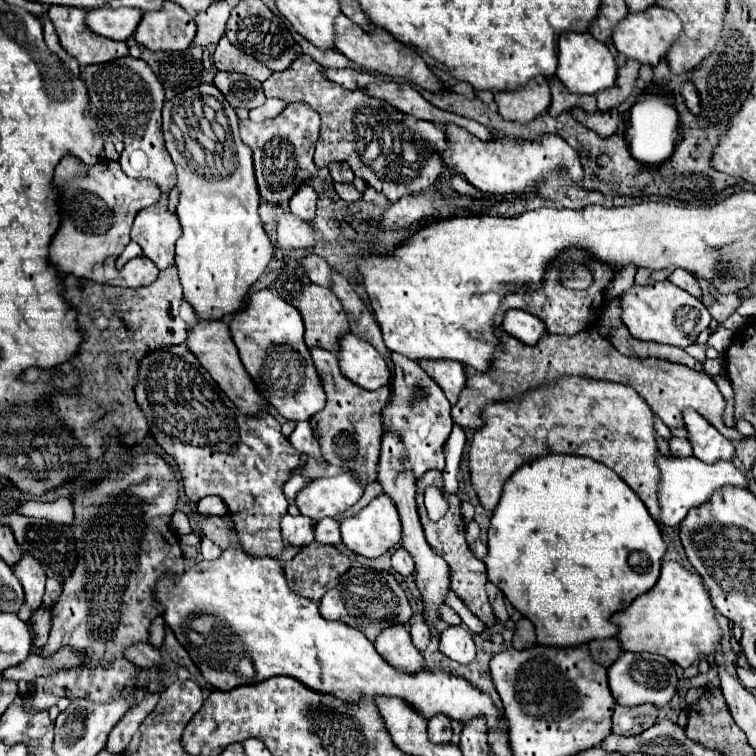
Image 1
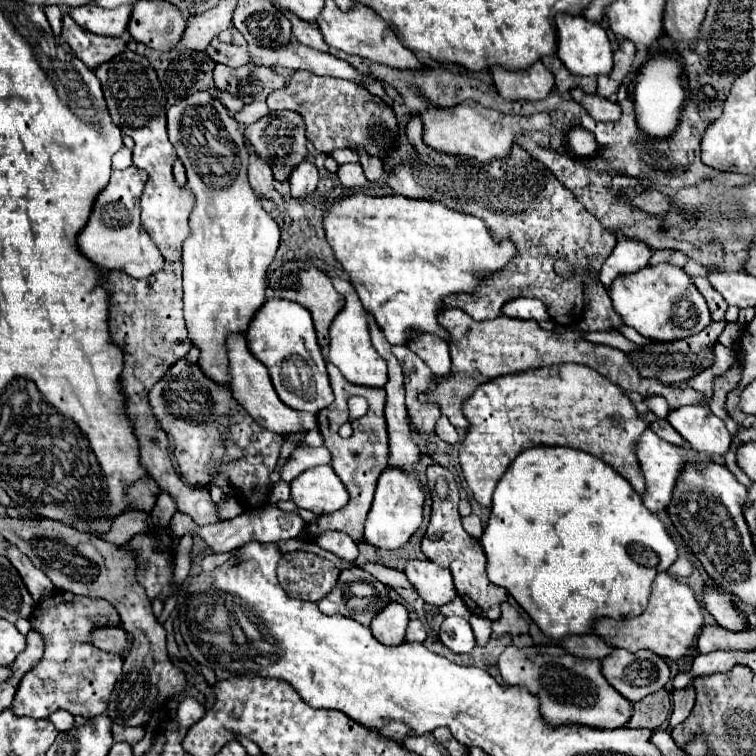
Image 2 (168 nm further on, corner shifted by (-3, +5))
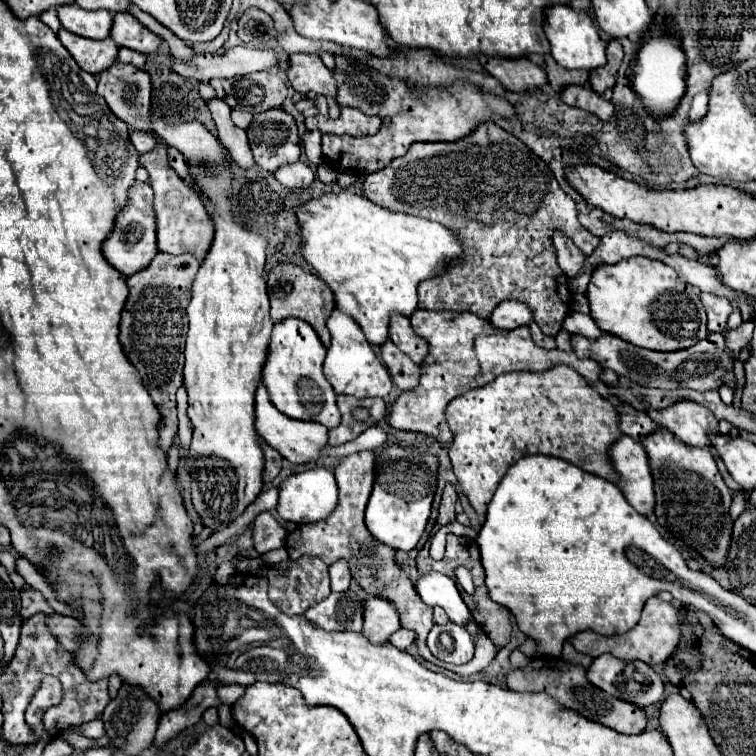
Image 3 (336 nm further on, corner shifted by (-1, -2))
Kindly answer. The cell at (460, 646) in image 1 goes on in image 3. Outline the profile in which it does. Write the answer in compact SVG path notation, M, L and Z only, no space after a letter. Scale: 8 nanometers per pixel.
M452 622L444 626L434 626L428 634L428 648L430 652L452 664L464 664L474 656L474 642L466 628L460 628Z

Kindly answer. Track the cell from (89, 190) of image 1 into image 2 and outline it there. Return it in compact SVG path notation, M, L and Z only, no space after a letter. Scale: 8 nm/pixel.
M134 165L124 171L112 171L108 187L98 195L94 203L94 211L88 219L88 225L78 235L80 251L104 271L118 269L126 271L136 279L146 279L148 275L154 275L154 271L162 269L164 257L160 255L158 247L154 245L140 221L140 197L146 181L146 171Z

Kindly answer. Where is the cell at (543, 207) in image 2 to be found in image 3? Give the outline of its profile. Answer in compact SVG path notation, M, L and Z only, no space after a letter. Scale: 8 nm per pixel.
M494 122L476 128L470 138L460 142L416 142L408 154L396 158L386 168L368 174L364 180L364 196L388 210L408 212L420 218L436 220L442 226L454 230L464 238L466 256L452 262L444 274L426 280L418 286L418 308L422 310L466 310L478 318L488 320L494 308L504 300L520 300L534 310L534 322L544 334L556 336L562 330L562 322L570 312L572 292L568 288L568 276L556 262L552 236L562 232L574 236L574 244L592 254L600 244L600 238L592 236L578 222L576 202L558 186L552 170L516 136L502 130Z

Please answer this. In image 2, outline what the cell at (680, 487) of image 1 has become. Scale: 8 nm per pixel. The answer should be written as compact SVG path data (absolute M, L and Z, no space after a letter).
M646 429L642 433L642 437L636 441L634 445L636 449L636 457L638 457L638 463L640 463L640 469L642 469L642 475L644 475L644 481L646 481L646 491L642 493L642 503L644 507L648 507L648 511L656 513L656 511L662 511L668 507L670 503L670 495L674 491L674 483L684 467L684 463L688 461L694 461L698 459L700 455L696 451L692 451L690 447L676 447L676 445L670 445L666 443L664 439L660 439L652 429Z

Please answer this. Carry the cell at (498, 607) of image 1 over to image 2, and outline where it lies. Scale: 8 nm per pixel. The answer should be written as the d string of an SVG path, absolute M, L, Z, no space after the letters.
M508 602L501 604L501 617L492 631L498 635L522 635L529 633L529 624L520 616L518 611Z

